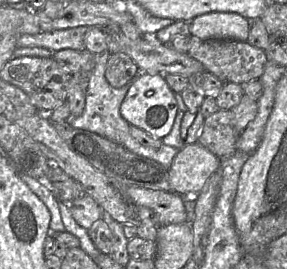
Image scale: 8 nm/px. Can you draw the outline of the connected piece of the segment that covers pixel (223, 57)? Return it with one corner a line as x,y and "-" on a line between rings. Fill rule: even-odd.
191,35
188,54
221,81
238,84
259,79
268,62
264,50
233,39
202,40

